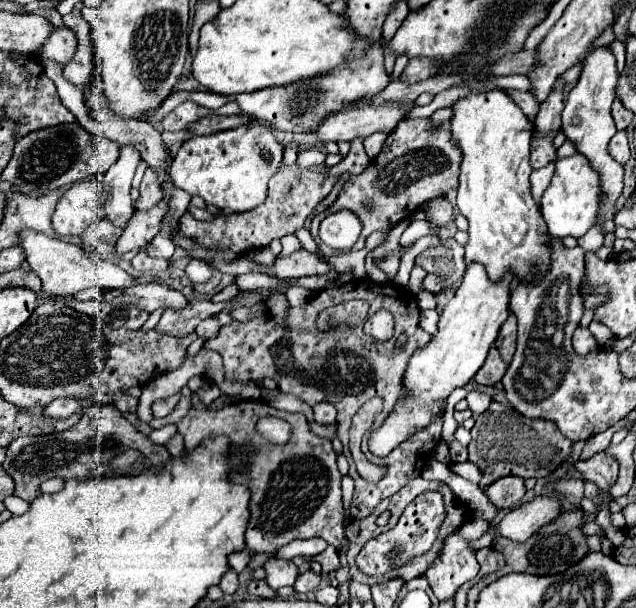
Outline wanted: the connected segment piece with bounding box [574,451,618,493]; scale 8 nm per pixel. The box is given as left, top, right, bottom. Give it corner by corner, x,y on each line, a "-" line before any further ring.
600,451
594,457
590,457
588,461
578,461
575,473
582,473
584,481
594,481
602,493
608,493
610,485
618,477
618,463
610,455

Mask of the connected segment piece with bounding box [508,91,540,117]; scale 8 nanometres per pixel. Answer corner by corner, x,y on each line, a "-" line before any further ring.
508,91
508,93
510,93
512,99
520,105
520,109
522,109
524,113
528,113
528,117
534,117
536,111
540,111
540,109
538,109
540,103
538,103
538,99
534,99
534,95
532,95
530,91

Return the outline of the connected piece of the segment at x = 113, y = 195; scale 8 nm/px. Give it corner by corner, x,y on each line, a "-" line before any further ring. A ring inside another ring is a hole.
126,143
124,147
120,147
118,161
108,169
102,181
108,193
108,201
104,203
104,213
120,229
126,227
128,219
134,213
132,201
130,201
130,183
138,163
140,163
140,151
136,151
134,147
128,147

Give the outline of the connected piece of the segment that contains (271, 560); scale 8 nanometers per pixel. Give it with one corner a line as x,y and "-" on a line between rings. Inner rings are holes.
276,555
268,557
268,561
264,563
264,569
266,569
266,583
272,589
294,585
298,579
298,567
292,561
280,559

